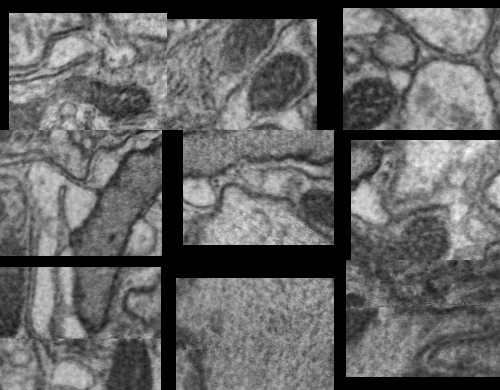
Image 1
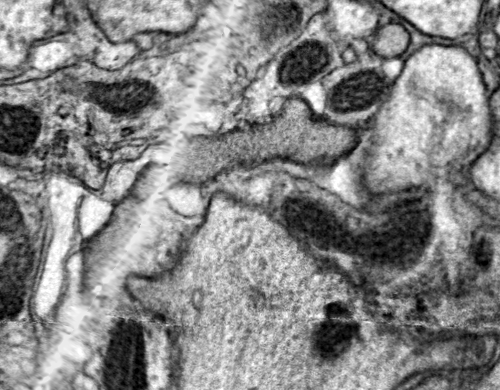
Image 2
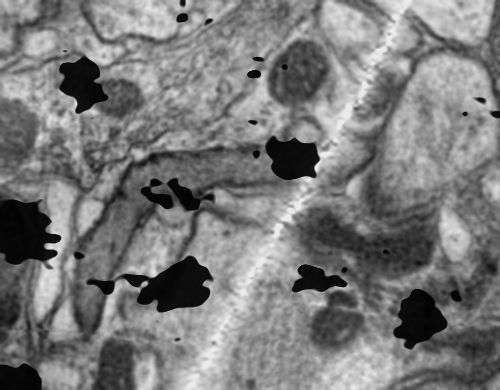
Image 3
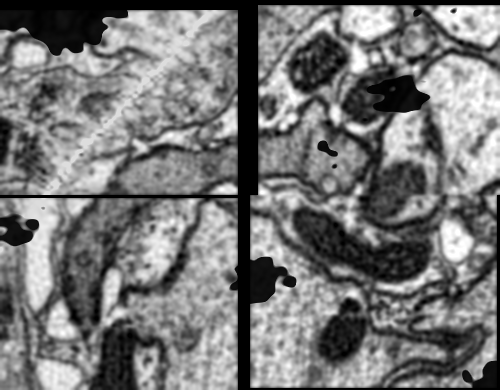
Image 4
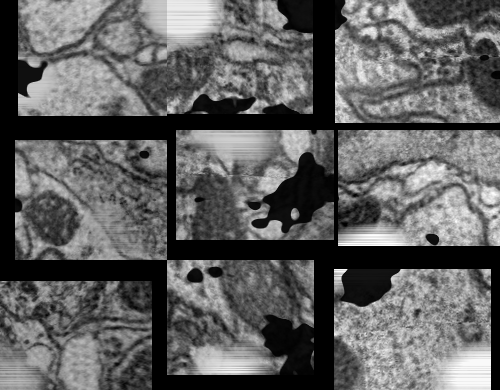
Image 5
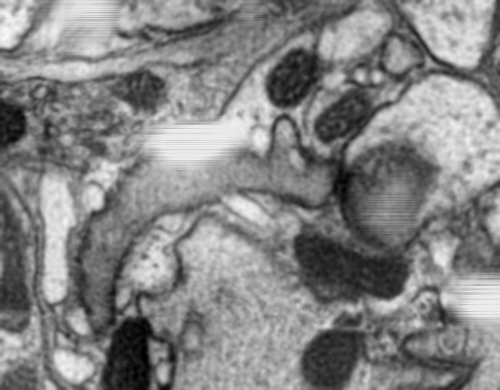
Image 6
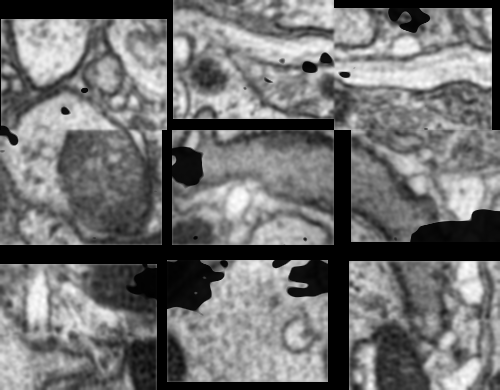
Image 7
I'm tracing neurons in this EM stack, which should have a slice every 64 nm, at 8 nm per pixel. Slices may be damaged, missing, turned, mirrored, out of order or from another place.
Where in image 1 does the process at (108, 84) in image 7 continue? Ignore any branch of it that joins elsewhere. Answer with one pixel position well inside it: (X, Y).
(397, 48)

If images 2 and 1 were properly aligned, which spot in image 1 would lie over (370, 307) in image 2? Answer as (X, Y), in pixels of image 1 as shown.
(386, 294)

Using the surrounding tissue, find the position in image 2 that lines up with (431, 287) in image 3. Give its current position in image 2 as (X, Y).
(424, 287)

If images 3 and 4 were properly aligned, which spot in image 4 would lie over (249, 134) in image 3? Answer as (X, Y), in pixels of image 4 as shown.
(271, 116)

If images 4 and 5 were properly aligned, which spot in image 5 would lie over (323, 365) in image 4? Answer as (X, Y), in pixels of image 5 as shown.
(348, 388)

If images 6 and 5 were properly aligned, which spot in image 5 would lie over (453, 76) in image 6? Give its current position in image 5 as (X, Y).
(60, 60)

